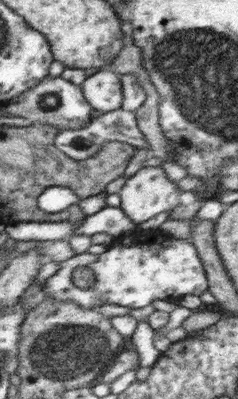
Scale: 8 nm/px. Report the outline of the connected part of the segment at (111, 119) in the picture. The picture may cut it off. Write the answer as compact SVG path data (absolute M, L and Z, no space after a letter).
M124 108L98 114L97 117L92 118L91 122L85 128L61 131L55 137L55 147L72 159L81 160L96 155L102 149L102 145L110 143L110 141L122 141L128 143L128 145L134 145L134 147L152 152L150 141L139 127L136 112L128 111Z

